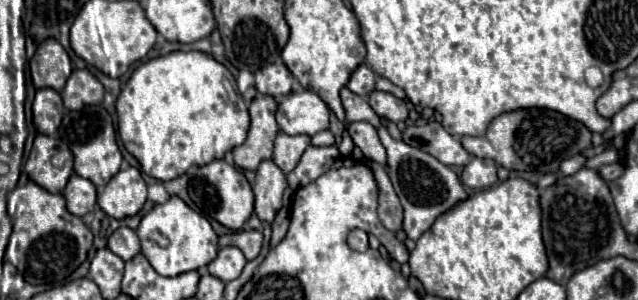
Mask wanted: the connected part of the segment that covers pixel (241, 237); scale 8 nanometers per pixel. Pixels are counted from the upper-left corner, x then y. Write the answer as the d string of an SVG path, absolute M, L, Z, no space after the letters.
M238 230L220 238L220 246L236 246L244 252L246 260L258 256L262 248L262 232L260 230Z

